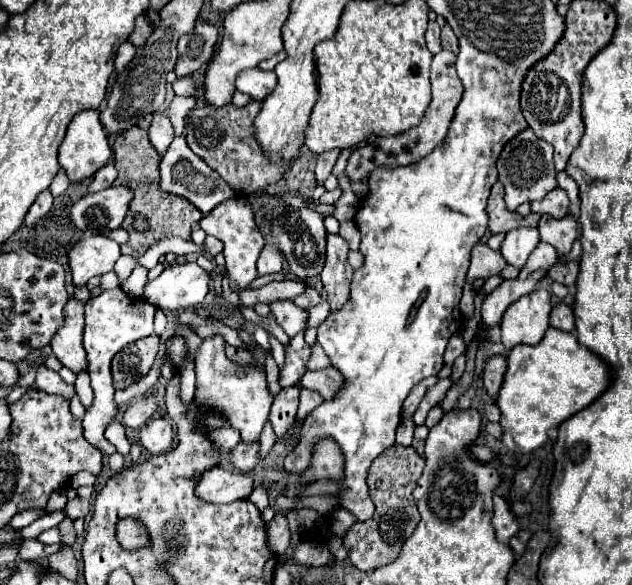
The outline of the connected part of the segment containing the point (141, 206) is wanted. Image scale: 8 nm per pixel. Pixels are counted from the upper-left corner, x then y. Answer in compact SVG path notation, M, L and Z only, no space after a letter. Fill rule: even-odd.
M132 126L130 130L124 130L122 134L118 134L118 138L114 142L114 166L118 170L118 178L114 180L114 186L130 186L130 190L134 194L134 198L130 200L130 210L128 210L124 222L122 222L122 228L126 228L130 232L128 242L122 246L122 254L142 256L152 244L156 244L162 238L170 238L170 236L190 240L192 226L202 218L198 208L192 206L186 198L172 196L172 194L166 194L166 192L160 190L160 186L158 186L158 180L160 180L158 164L160 164L160 156L152 148L152 144L148 142L146 130ZM136 212L140 212L148 218L150 230L138 234L132 228L132 218L134 218Z

